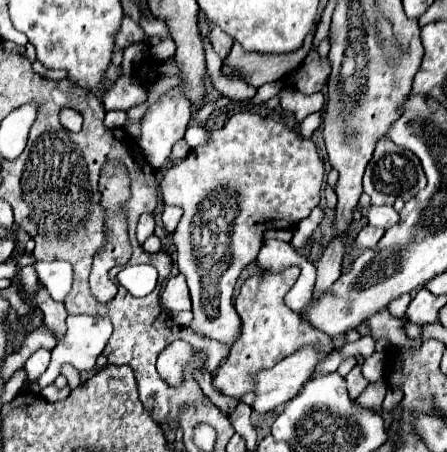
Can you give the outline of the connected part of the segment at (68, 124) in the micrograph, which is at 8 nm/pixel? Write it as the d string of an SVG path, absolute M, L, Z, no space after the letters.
M61 110L61 124L67 128L67 130L71 130L71 132L77 132L79 130L79 114L75 112L75 110Z

